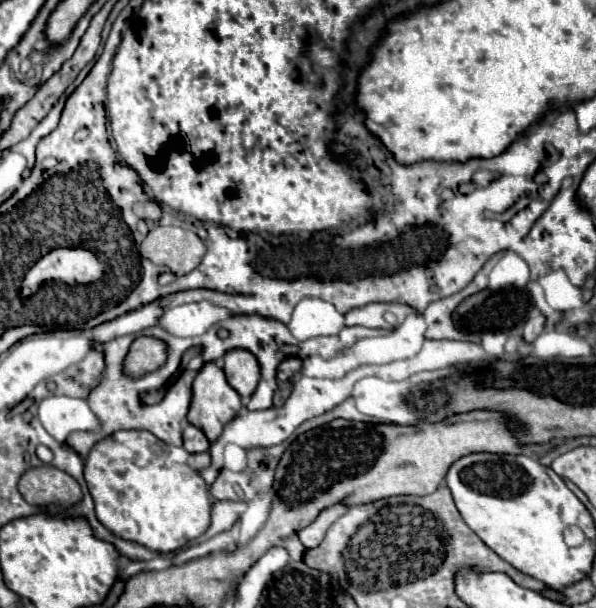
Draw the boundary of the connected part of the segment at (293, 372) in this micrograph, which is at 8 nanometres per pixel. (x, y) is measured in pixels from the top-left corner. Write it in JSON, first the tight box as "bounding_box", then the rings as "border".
{"bounding_box":[277,357,301,381],"border":[[[287,357],[279,363],[277,369],[277,379],[279,381],[291,381],[293,377],[297,377],[301,371],[301,359],[299,357]]]}

